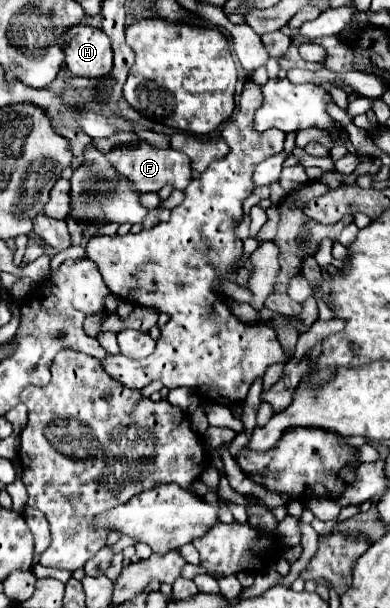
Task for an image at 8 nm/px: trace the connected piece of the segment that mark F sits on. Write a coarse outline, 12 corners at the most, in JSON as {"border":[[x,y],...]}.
{"border":[[141,140],[109,152],[141,194],[191,182],[187,154]]}

